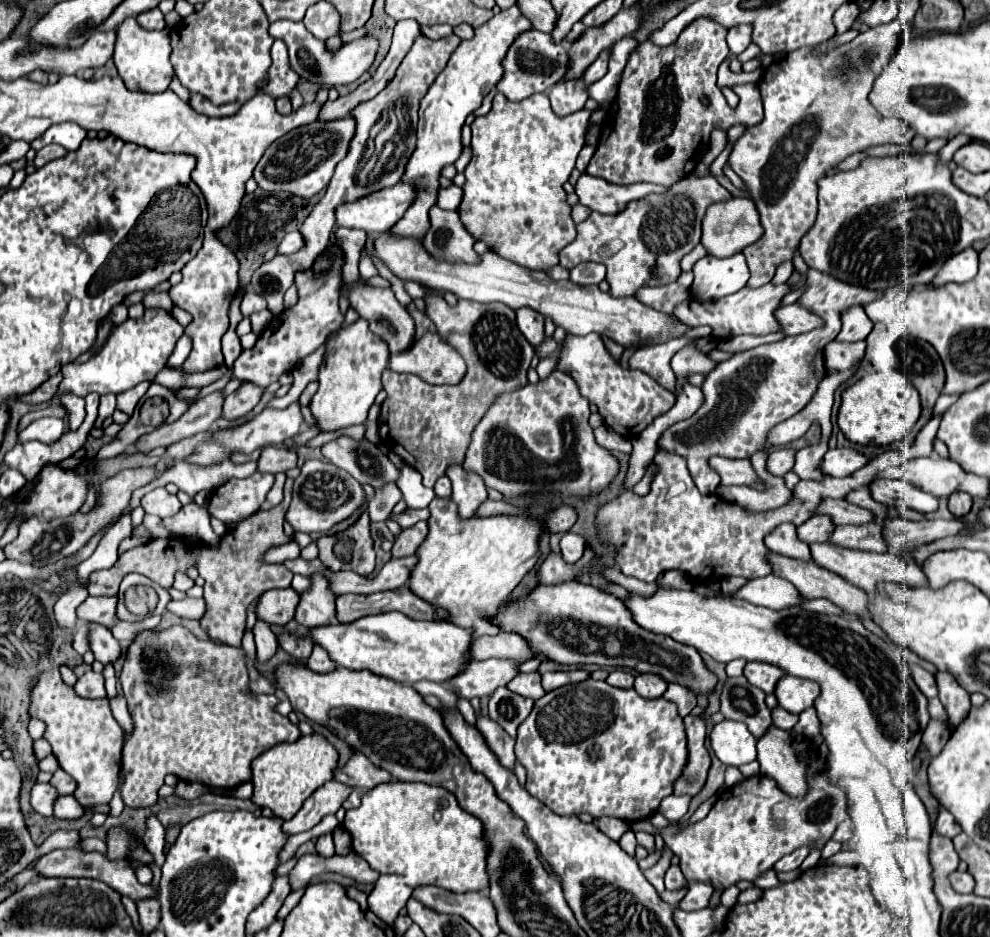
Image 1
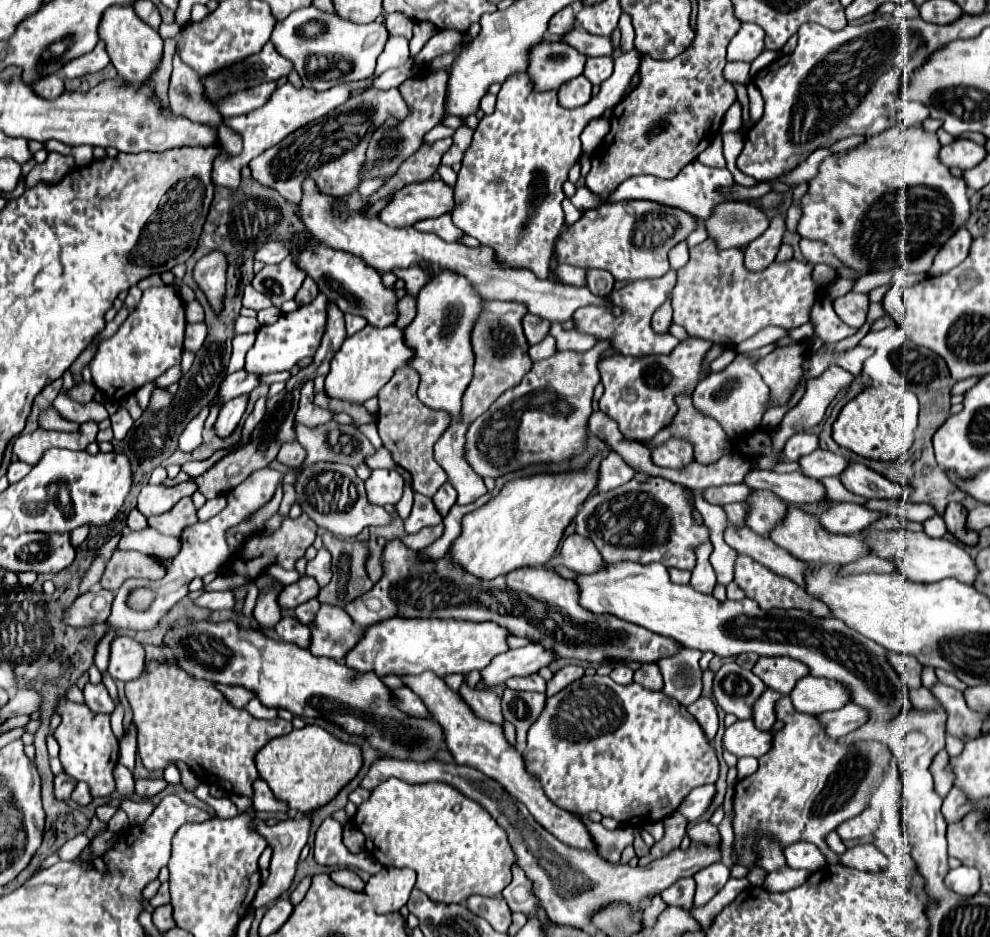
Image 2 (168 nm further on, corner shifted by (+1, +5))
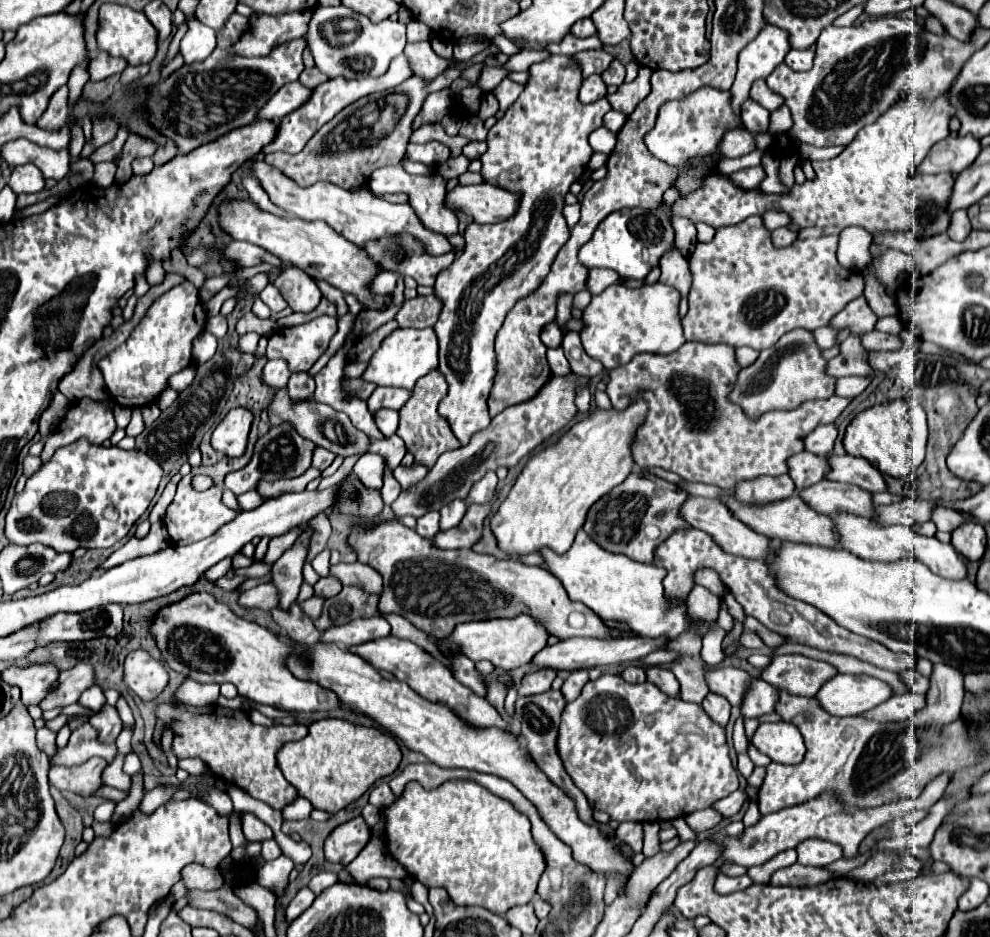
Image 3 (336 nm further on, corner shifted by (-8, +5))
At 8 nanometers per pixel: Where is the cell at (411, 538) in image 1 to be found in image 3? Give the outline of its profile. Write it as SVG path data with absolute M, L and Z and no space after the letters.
M498 491L490 503L468 505L468 511L458 527L454 527L452 531L440 531L434 537L436 547L440 547L440 549L470 549L472 545L476 545L482 537L484 519L490 515L496 499L498 499Z

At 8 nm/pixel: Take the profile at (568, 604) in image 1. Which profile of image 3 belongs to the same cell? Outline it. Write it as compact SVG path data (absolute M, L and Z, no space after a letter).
M390 519L382 521L374 527L352 527L348 535L348 547L356 551L358 561L370 565L376 569L384 579L384 593L378 603L380 613L398 613L404 619L408 619L414 627L428 635L446 637L454 631L456 625L468 623L468 621L484 621L484 619L496 619L496 617L516 617L522 611L532 611L532 615L540 615L540 619L548 619L548 631L560 639L570 637L620 637L620 635L634 635L634 633L620 633L604 627L602 619L590 611L586 605L576 603L568 599L562 583L546 569L542 567L528 567L520 563L518 559L500 561L492 555L480 555L472 549L456 549L446 551L438 549L432 539L420 537L414 529L404 527L400 521Z

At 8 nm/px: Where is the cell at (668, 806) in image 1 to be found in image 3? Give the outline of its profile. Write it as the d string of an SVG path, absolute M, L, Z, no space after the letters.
M734 791L732 795L720 799L720 803L714 803L712 807L718 809L724 817L732 817L732 815L736 815L736 813L742 809L742 805L746 803L746 799L748 799L748 797L746 797L742 791Z

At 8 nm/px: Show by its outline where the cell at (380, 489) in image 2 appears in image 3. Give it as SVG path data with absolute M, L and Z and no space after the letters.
M416 463L416 467L414 467L414 465L412 465L412 467L400 465L400 467L394 469L394 477L396 477L398 483L402 485L402 489L408 489L408 487L416 485L420 479L426 477L426 473L428 473L428 469L426 469L422 463Z

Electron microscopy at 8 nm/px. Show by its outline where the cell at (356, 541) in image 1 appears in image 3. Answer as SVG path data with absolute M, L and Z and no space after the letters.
M344 587L340 595L326 599L322 615L314 621L318 631L326 631L334 625L344 625L358 617L374 617L378 613L378 597L364 595L358 587Z

